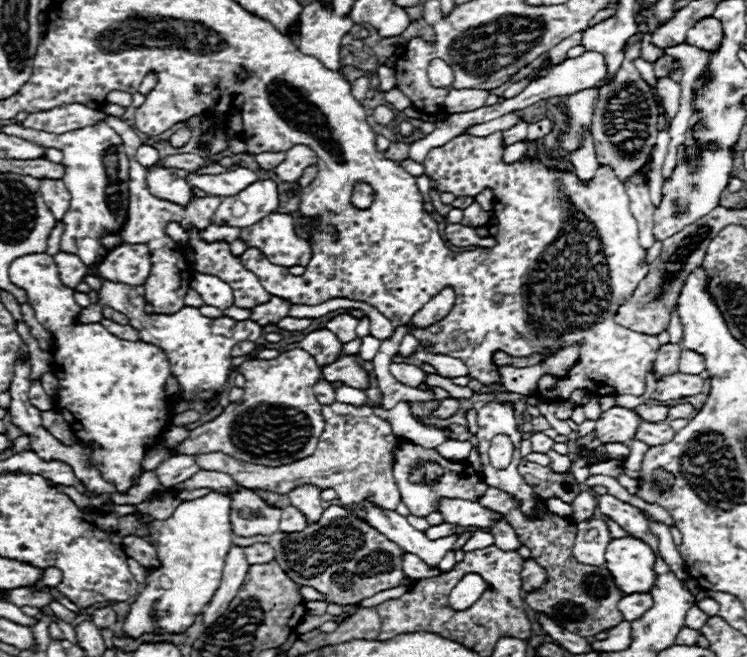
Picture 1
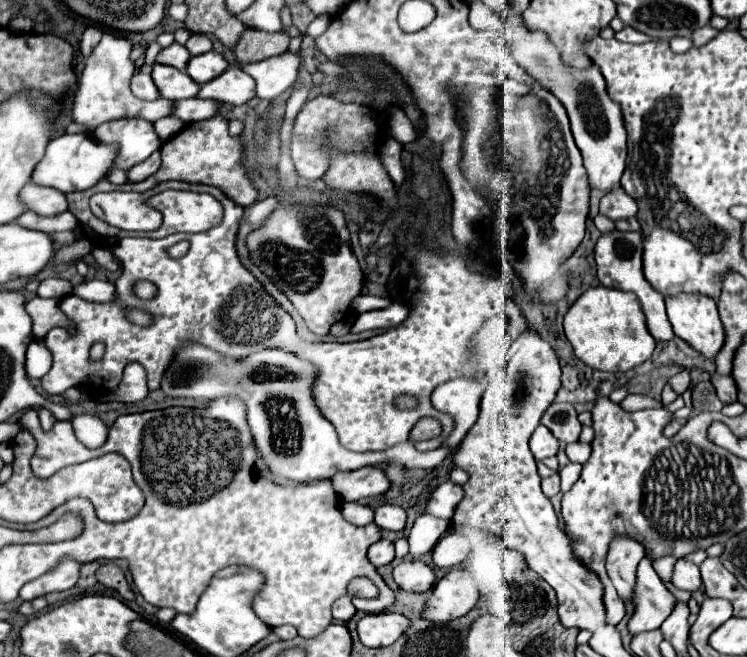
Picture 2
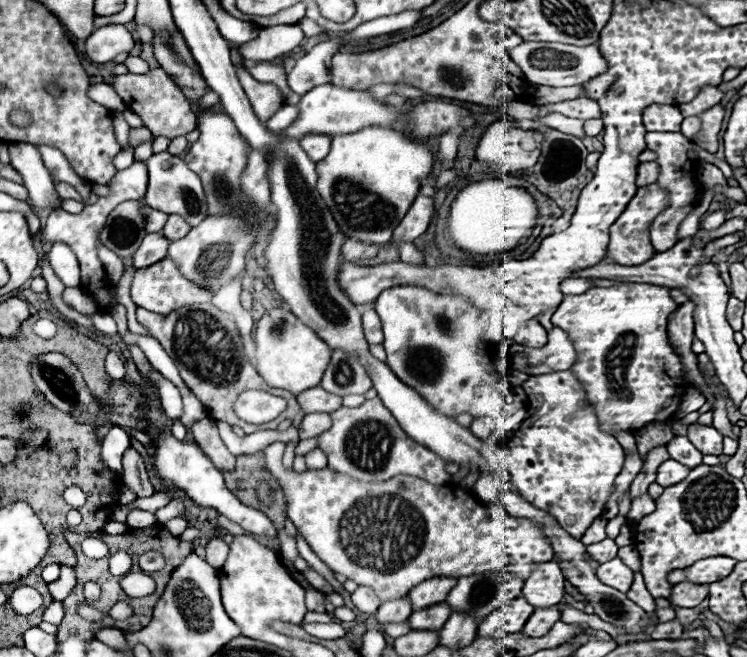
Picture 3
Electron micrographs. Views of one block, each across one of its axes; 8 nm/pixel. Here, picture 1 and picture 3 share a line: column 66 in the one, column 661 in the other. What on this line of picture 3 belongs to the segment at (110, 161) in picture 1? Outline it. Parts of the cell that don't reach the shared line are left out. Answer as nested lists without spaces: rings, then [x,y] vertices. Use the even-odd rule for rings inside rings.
[[[648,132],[646,134],[648,150],[656,152],[656,164],[660,166],[660,178],[658,184],[668,192],[668,206],[654,218],[650,224],[650,242],[656,252],[664,252],[672,248],[678,242],[678,226],[680,222],[696,208],[696,196],[698,196],[698,156],[694,152],[692,140],[686,138],[680,132]]]

